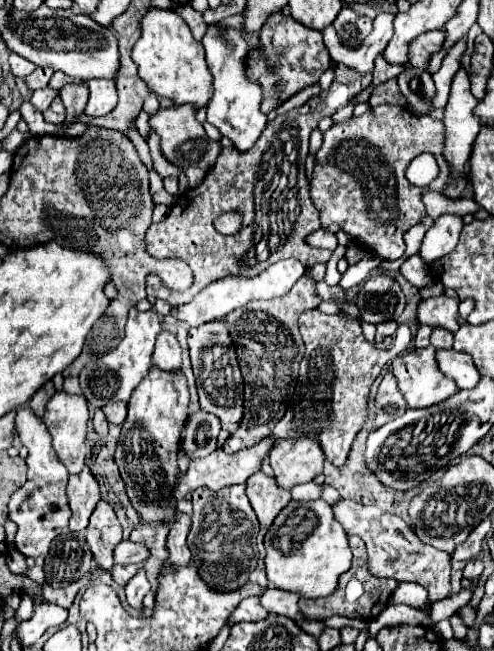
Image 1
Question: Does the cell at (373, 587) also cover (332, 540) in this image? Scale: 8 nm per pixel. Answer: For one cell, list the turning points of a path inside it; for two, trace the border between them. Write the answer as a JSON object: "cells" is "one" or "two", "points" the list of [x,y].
{"cells":"two","points":[[301,598],[315,599],[327,597],[336,590],[340,577],[351,569],[353,553],[352,548],[349,544],[349,536]]}

